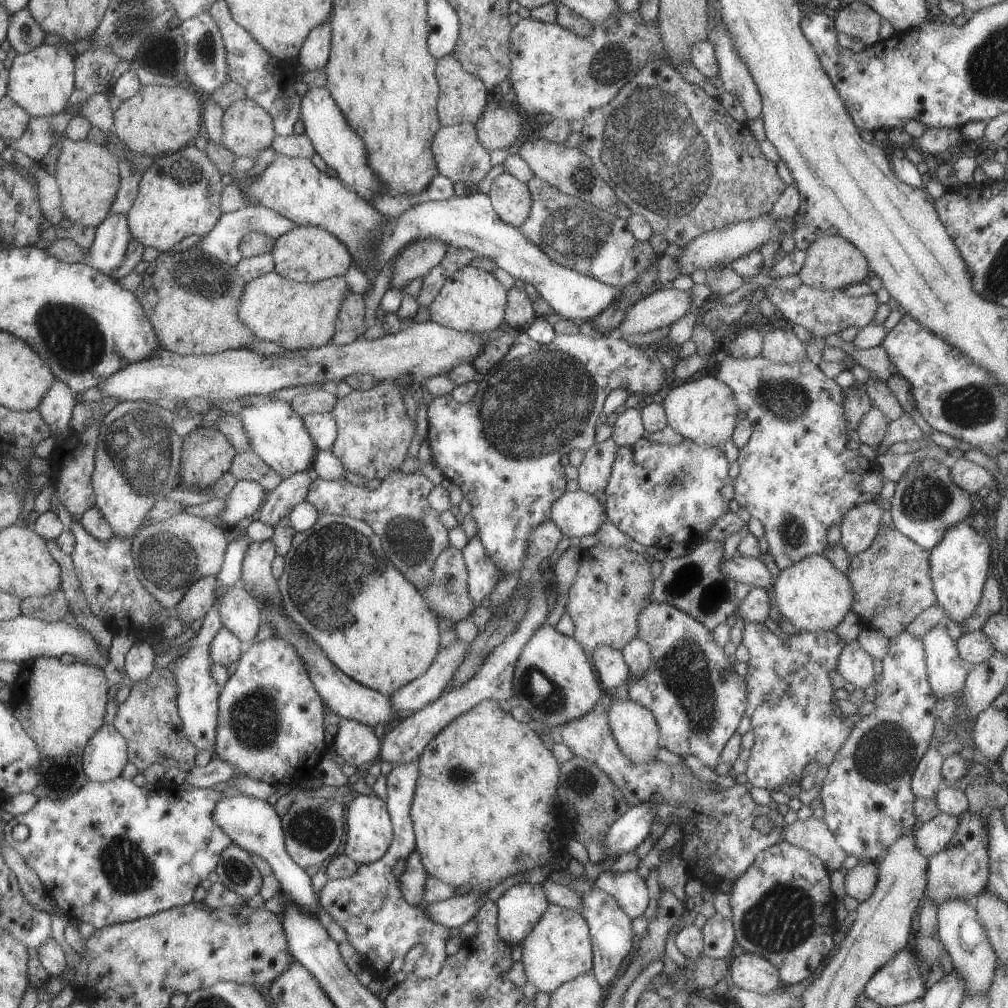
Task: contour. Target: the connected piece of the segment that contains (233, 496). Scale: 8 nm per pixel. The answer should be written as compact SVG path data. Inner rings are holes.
M241 479L225 500L224 510L220 512L219 518L226 529L236 531L240 521L253 516L263 506L267 500L267 492L259 483Z

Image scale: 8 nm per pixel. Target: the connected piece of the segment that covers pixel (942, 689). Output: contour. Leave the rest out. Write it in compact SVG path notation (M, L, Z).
M946 622L934 625L921 640L932 691L937 698L955 697L963 690L970 667L960 657L957 642L948 635Z

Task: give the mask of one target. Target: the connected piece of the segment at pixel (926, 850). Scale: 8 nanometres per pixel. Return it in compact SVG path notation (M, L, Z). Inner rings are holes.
M939 813L929 822L916 825L914 828L916 845L929 860L947 848L958 829L958 817Z

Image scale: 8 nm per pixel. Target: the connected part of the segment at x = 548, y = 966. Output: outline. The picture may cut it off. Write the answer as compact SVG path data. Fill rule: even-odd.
M550 904L547 912L544 912L542 919L520 946L526 975L538 992L551 994L562 984L593 970L593 947L589 925L580 910L564 909Z

